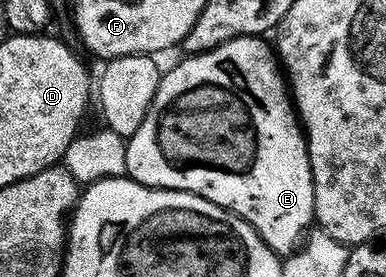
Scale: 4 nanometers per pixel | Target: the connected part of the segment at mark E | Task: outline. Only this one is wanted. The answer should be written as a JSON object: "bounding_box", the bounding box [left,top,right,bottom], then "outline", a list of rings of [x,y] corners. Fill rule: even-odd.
{"bounding_box":[126,37,314,255],"outline":[[[233,37],[206,53],[197,53],[186,61],[178,63],[174,69],[166,68],[161,75],[161,82],[155,91],[155,99],[143,119],[139,123],[139,131],[127,138],[126,142],[126,174],[131,181],[138,181],[152,189],[178,189],[199,195],[211,203],[224,209],[230,209],[239,215],[258,233],[261,238],[278,255],[288,255],[302,244],[307,230],[314,224],[313,219],[313,176],[309,162],[309,147],[305,143],[305,131],[298,118],[297,110],[291,100],[282,66],[274,46],[257,37]]]}

